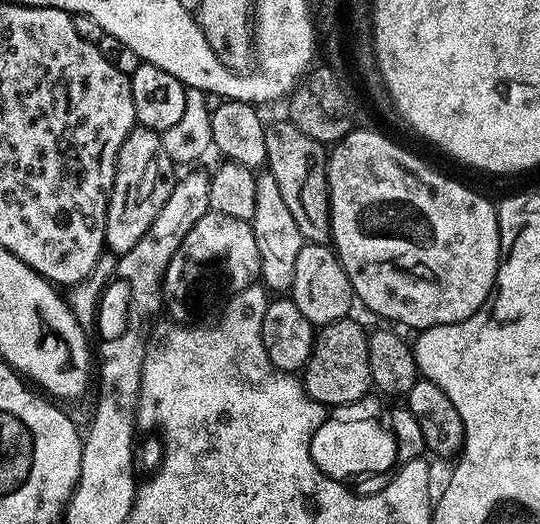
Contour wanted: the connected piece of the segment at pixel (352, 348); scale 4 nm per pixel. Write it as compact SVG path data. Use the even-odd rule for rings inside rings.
M354 317L337 319L317 328L312 351L306 366L300 372L302 390L310 399L327 408L352 405L371 390L370 366L368 365L368 331Z

